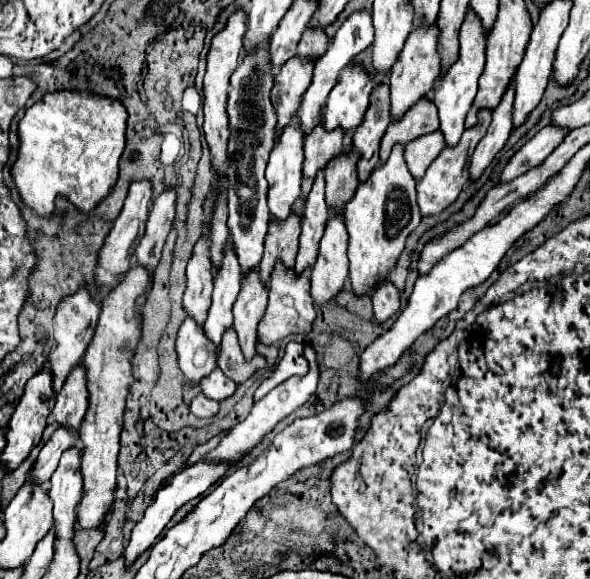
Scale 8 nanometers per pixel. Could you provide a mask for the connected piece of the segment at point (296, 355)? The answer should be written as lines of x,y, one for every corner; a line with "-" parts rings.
287,343
285,347
285,355
281,359
281,363
275,367
275,371
257,387
255,391
255,401
261,399
263,395
267,395
267,391
271,391
273,387
277,387
279,383
283,383
285,379
293,377
293,375
305,375
307,373
307,361
303,359
303,345
301,343

